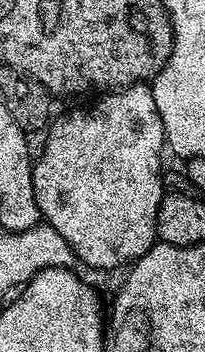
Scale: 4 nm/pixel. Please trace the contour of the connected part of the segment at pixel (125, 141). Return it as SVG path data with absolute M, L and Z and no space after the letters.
M149 84L129 85L121 91L99 96L95 101L98 101L95 105L78 109L49 126L50 138L32 165L34 198L42 212L42 221L64 235L79 262L94 269L130 267L141 262L138 260L156 245L158 208L164 196L161 173L166 136L160 111L156 109L154 90Z

